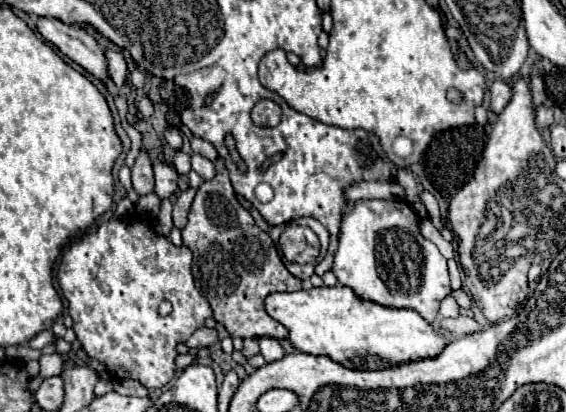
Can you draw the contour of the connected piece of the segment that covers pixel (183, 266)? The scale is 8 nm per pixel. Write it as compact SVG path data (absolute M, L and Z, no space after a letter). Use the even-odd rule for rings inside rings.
M136 217L130 221L110 221L104 223L96 235L86 235L82 241L74 243L62 257L58 269L58 283L68 299L70 317L74 319L76 337L82 349L102 361L110 375L118 379L136 379L144 387L160 389L174 377L174 357L178 355L176 345L186 343L186 339L212 317L208 301L198 293L194 277L190 273L192 253L186 247L176 247L166 237L156 235L146 219ZM168 299L174 311L168 317L158 315L158 305Z

